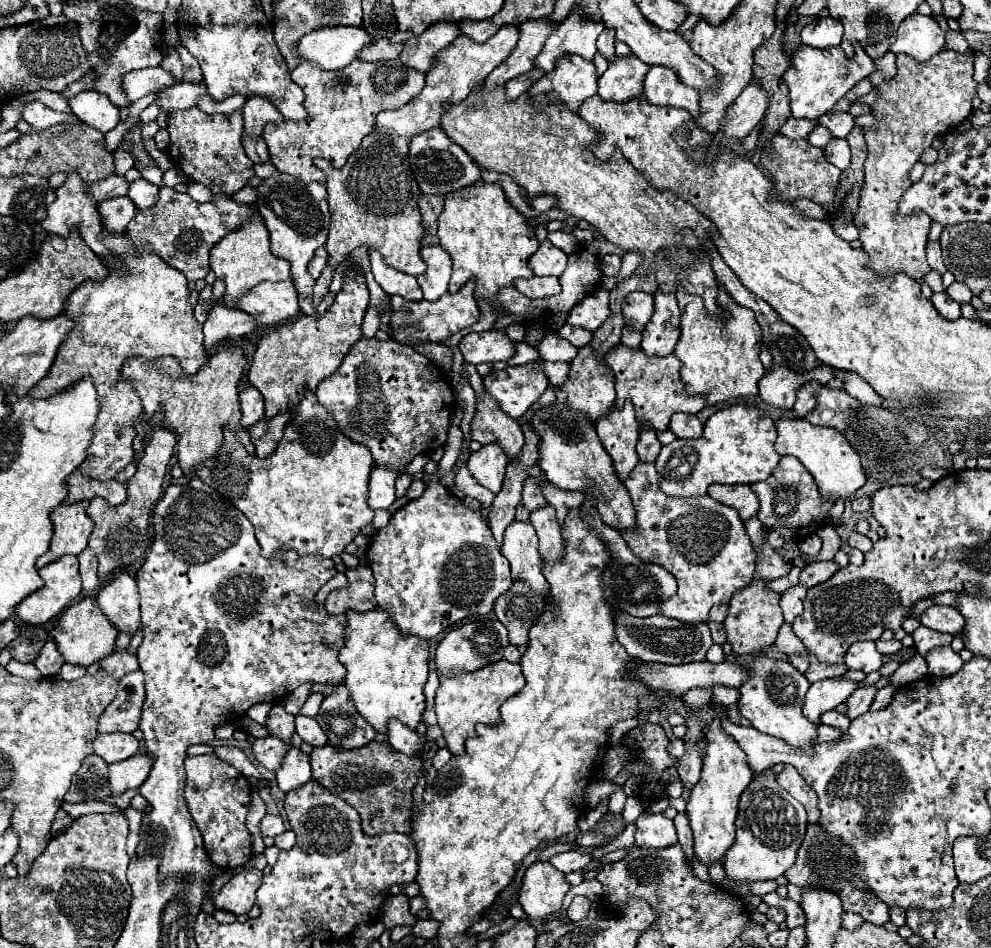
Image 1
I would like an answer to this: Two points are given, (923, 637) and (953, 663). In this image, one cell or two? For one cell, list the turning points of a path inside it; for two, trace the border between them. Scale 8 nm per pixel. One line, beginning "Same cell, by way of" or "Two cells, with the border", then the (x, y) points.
Two cells, with the border (925, 658), (928, 654), (928, 651), (931, 651), (934, 647), (950, 646)

